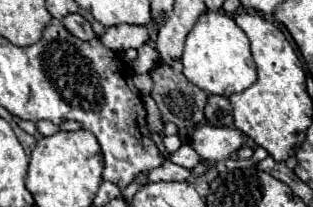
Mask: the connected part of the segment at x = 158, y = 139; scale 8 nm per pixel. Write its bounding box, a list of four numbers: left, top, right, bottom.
[144,95,164,151]

